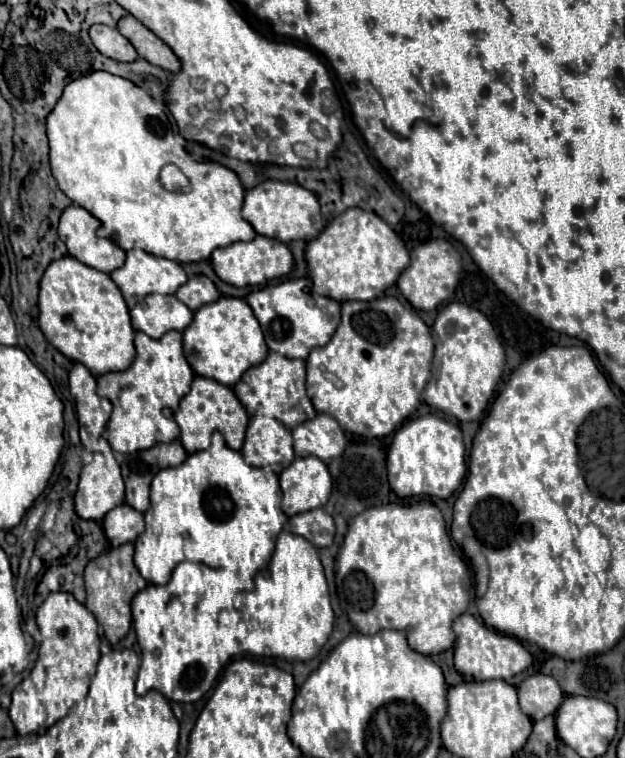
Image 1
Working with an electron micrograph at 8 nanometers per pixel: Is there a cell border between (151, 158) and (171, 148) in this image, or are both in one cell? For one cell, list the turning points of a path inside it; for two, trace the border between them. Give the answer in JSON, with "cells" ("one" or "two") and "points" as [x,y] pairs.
{"cells":"one","points":[[160,147]]}

